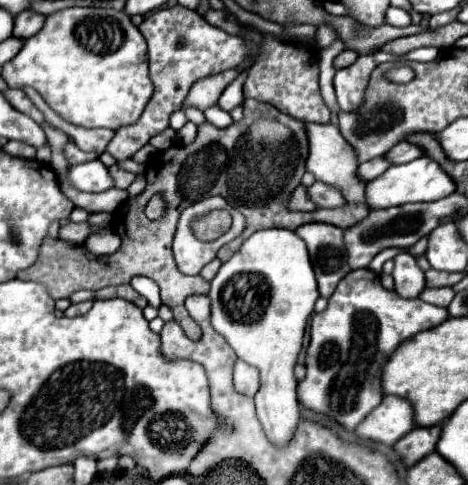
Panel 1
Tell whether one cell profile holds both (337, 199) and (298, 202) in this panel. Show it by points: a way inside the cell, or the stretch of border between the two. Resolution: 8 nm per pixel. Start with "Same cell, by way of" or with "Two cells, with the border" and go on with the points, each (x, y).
Two cells, with the border (306, 188), (307, 195), (309, 196), (309, 199), (311, 199), (311, 201), (313, 201), (313, 203), (316, 205), (316, 208)

